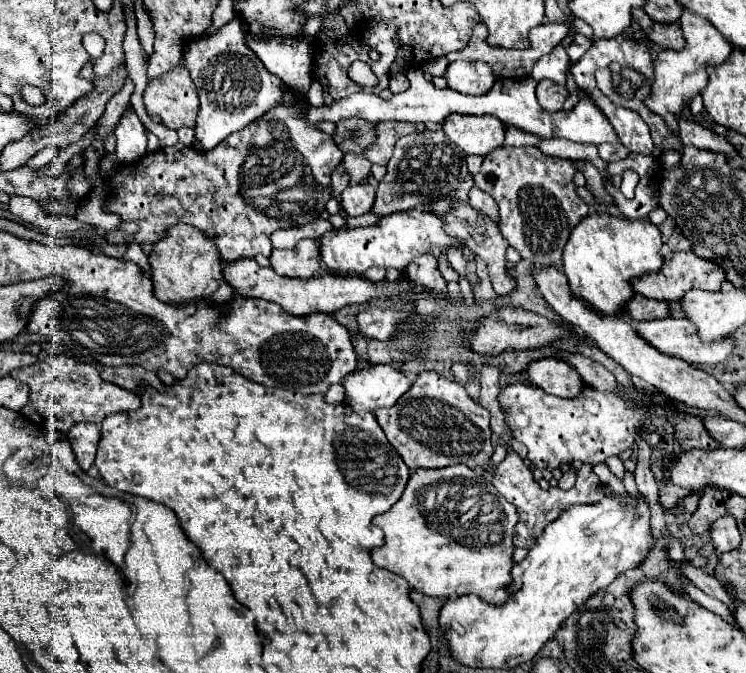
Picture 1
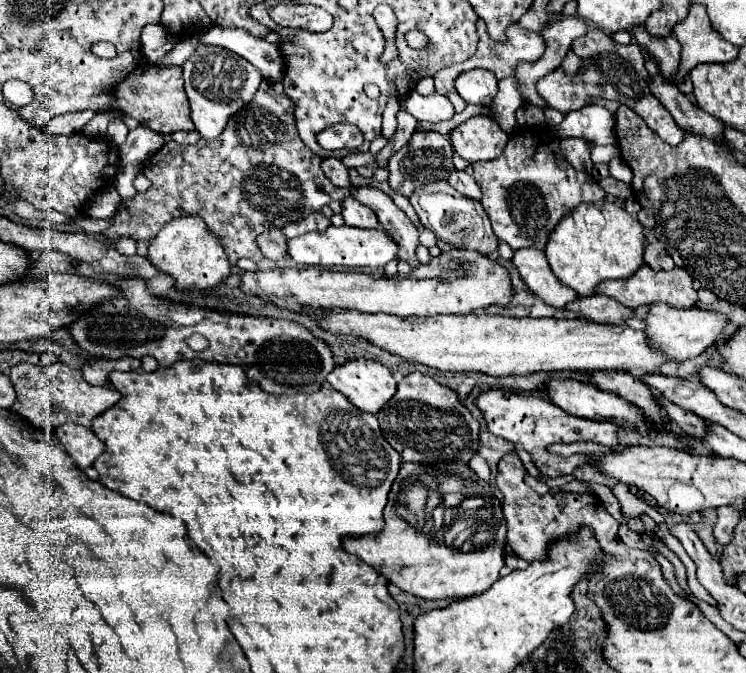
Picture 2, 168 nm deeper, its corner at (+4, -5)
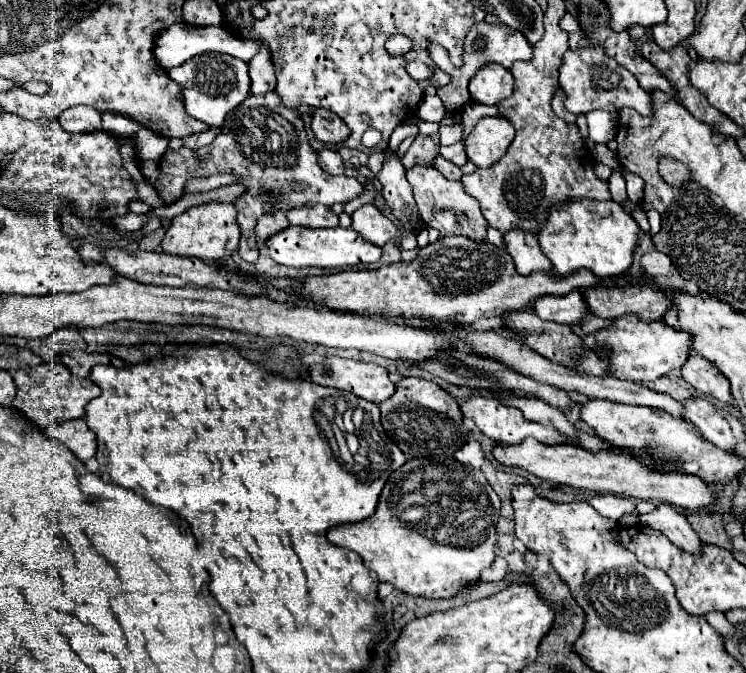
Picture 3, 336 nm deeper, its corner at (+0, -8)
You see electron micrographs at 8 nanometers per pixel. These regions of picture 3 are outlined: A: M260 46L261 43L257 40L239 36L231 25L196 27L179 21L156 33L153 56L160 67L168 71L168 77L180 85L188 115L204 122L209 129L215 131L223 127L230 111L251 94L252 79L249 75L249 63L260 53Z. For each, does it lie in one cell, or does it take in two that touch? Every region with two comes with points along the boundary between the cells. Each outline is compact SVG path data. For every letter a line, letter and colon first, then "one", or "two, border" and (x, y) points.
A: two, border (248, 63), (229, 54), (205, 52), (194, 55), (181, 64), (167, 70)

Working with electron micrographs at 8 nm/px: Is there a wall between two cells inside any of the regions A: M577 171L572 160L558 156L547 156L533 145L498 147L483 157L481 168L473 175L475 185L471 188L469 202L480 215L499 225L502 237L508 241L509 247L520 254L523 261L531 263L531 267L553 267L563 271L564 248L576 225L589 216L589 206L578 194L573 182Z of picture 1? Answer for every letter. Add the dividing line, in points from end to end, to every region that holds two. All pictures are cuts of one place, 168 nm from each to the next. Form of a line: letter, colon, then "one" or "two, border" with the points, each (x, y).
A: two, border (474, 185), (485, 191), (495, 201), (498, 209), (499, 225)

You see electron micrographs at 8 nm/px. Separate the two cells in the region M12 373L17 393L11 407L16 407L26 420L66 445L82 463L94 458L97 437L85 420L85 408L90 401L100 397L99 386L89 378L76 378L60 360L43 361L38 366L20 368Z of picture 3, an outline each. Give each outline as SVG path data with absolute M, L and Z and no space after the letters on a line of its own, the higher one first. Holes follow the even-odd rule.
M43 361L38 366L13 371L17 393L11 407L16 407L24 418L41 429L52 424L85 418L85 408L90 401L100 397L101 390L89 378L76 378L61 361Z
M85 418L52 424L45 428L45 432L66 445L82 463L96 455L97 437L89 428Z

